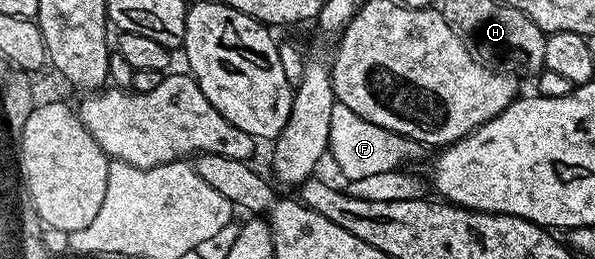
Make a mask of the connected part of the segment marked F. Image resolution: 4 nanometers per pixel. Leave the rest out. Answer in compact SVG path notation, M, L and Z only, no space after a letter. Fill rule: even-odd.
M336 101L331 115L329 155L333 156L345 181L365 178L373 174L397 170L418 162L428 153L427 147L401 134L364 121L344 104Z

